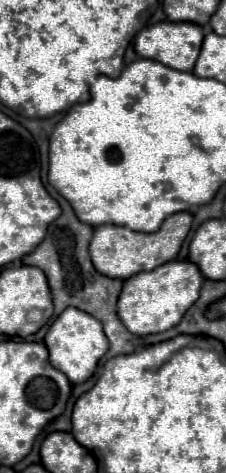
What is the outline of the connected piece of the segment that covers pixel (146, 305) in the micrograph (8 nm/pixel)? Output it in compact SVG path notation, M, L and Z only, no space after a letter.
M170 261L156 267L154 271L142 271L124 281L118 299L118 317L124 327L134 335L168 331L170 327L180 323L190 305L196 303L202 281L204 277L200 275L200 269L190 261Z

